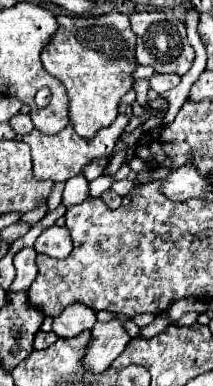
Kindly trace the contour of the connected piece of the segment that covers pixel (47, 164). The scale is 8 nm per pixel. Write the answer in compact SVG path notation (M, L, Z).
M118 116L112 126L98 130L92 142L84 142L84 138L80 138L72 130L72 126L64 128L60 134L54 134L54 136L46 136L40 130L34 128L30 134L26 134L22 138L32 148L32 168L34 168L34 176L38 180L52 180L52 182L66 182L66 180L70 180L74 176L82 176L84 174L84 168L92 160L106 158L114 150L114 144L116 144L116 140L122 134L122 130L124 130L126 124L128 124L128 118L126 116Z

